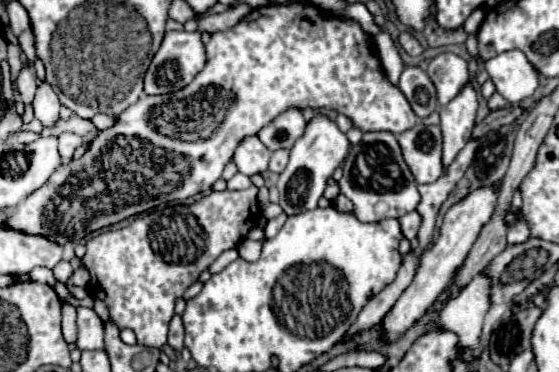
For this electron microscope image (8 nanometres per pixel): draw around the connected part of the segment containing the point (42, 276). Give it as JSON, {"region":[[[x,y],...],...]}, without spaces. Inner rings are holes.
{"region":[[[34,268],[30,276],[32,276],[34,282],[42,282],[42,284],[48,284],[48,286],[56,286],[58,284],[58,280],[52,274],[52,270],[48,270],[48,268]]]}

